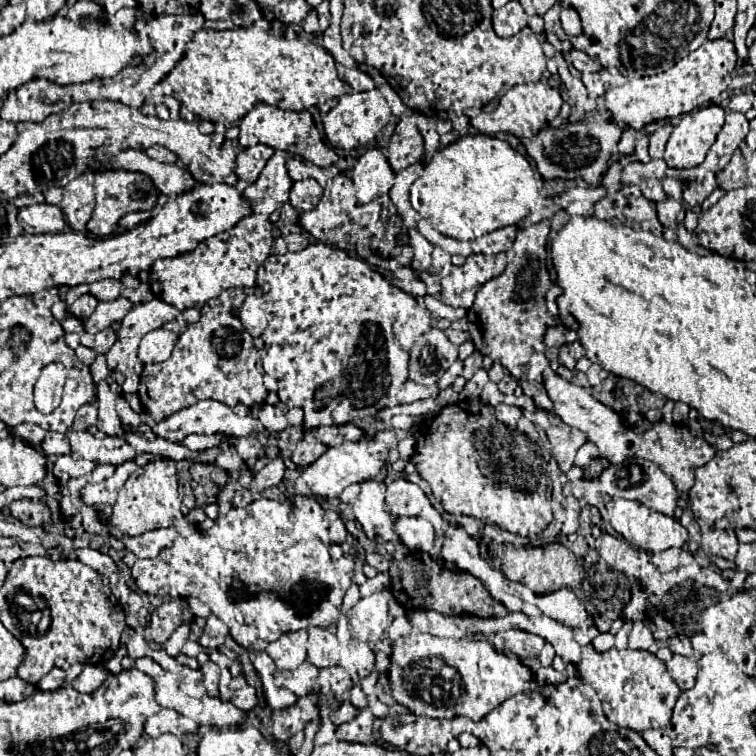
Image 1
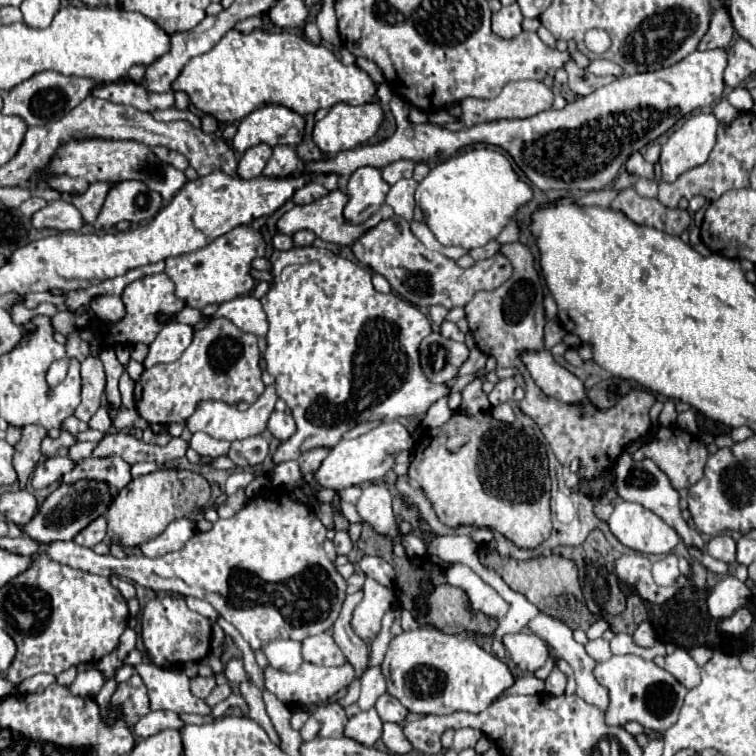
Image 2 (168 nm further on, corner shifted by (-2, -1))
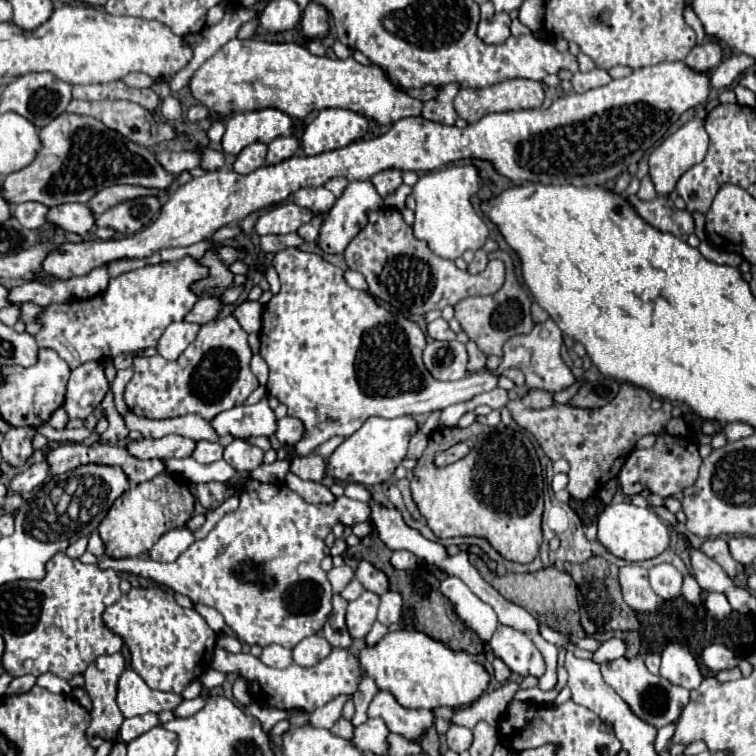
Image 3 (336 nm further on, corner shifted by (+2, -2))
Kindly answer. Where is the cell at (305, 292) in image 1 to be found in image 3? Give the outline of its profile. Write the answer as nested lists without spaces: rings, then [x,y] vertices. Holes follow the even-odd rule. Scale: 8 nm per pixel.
[[[284,248],[276,252],[272,264],[280,276],[280,292],[264,306],[260,356],[270,368],[266,390],[288,406],[288,416],[298,418],[304,424],[304,436],[294,444],[298,456],[314,452],[332,436],[354,434],[372,416],[398,418],[430,414],[432,410],[468,402],[474,396],[496,388],[498,378],[488,370],[466,374],[456,382],[434,380],[422,364],[422,350],[426,346],[422,328],[414,320],[388,312],[366,292],[350,288],[344,280],[344,270],[322,260],[322,256],[298,248]]]

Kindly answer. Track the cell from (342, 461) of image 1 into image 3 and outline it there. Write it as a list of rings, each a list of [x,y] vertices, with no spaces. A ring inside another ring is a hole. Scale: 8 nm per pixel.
[[[402,416],[402,418],[368,418],[360,430],[356,430],[352,436],[348,436],[328,458],[326,464],[326,476],[338,480],[338,482],[356,482],[364,486],[382,484],[388,480],[396,466],[404,460],[407,454],[408,440],[418,430],[414,418]]]

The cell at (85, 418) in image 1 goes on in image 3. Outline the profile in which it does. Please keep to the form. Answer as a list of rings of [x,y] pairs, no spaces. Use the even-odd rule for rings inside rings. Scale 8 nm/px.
[[[84,362],[72,370],[64,410],[70,418],[86,418],[108,392],[100,362]]]

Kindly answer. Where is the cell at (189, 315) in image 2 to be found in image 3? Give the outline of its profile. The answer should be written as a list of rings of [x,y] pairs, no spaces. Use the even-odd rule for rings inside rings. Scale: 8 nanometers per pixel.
[[[200,298],[194,308],[184,316],[186,322],[196,322],[196,324],[206,324],[210,320],[216,318],[216,314],[220,312],[222,304],[218,298]]]

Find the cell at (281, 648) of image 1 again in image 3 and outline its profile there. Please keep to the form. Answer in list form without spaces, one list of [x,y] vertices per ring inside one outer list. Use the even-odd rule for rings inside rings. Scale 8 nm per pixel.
[[[270,644],[262,650],[260,660],[272,668],[288,668],[292,664],[292,650],[282,648],[278,644]]]

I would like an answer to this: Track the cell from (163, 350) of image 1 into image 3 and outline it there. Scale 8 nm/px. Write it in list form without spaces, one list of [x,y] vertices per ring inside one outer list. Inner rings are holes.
[[[172,322],[158,340],[158,354],[166,360],[176,360],[190,342],[194,342],[200,326],[190,322]]]

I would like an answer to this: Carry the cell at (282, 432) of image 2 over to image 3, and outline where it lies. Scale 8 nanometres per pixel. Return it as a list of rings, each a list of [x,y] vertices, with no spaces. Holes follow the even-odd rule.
[[[284,416],[282,420],[278,420],[278,428],[276,428],[276,438],[282,442],[282,444],[294,444],[302,438],[304,434],[304,426],[298,418],[290,418],[290,416]]]

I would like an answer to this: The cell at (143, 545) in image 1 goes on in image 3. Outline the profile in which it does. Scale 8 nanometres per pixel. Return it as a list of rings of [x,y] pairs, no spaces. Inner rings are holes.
[[[182,526],[182,528],[174,528],[174,530],[168,530],[154,546],[152,550],[148,552],[152,560],[158,560],[158,562],[172,562],[176,560],[190,544],[194,542],[194,536],[192,532]]]

